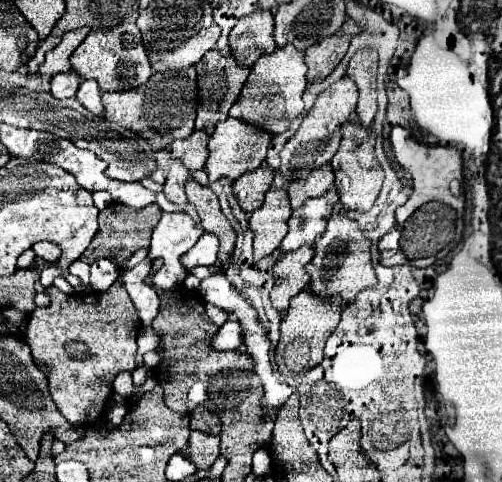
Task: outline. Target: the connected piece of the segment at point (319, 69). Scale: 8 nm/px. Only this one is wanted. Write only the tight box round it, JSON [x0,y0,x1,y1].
[304,19,360,83]

